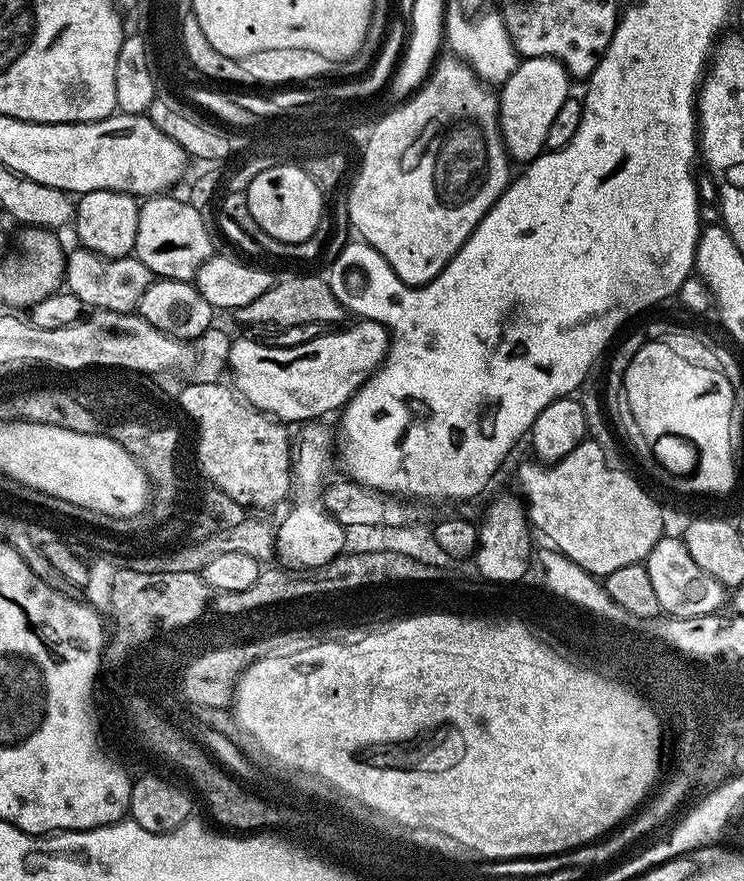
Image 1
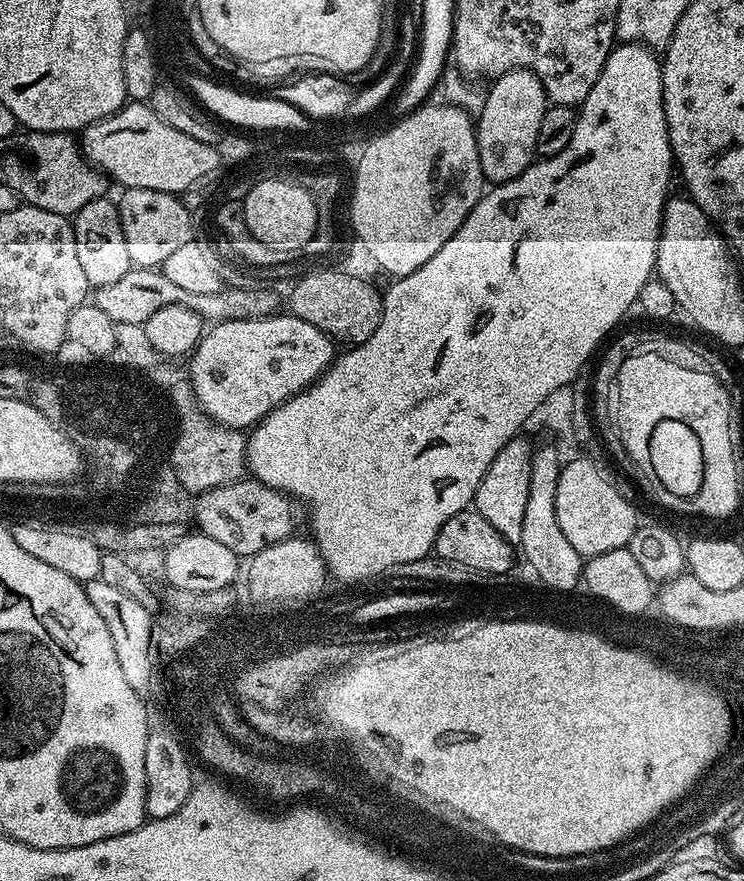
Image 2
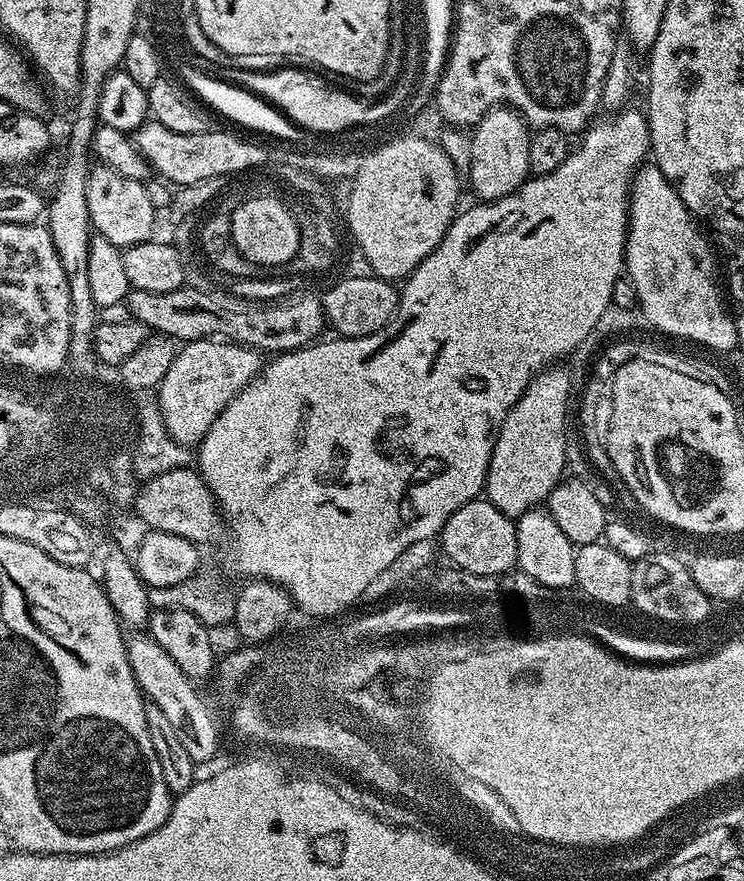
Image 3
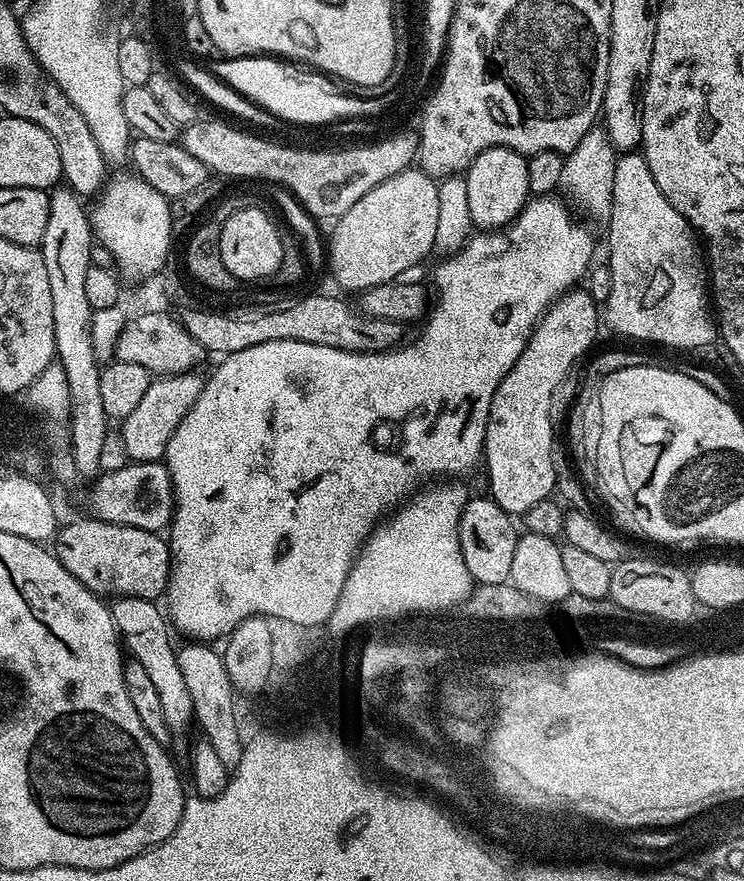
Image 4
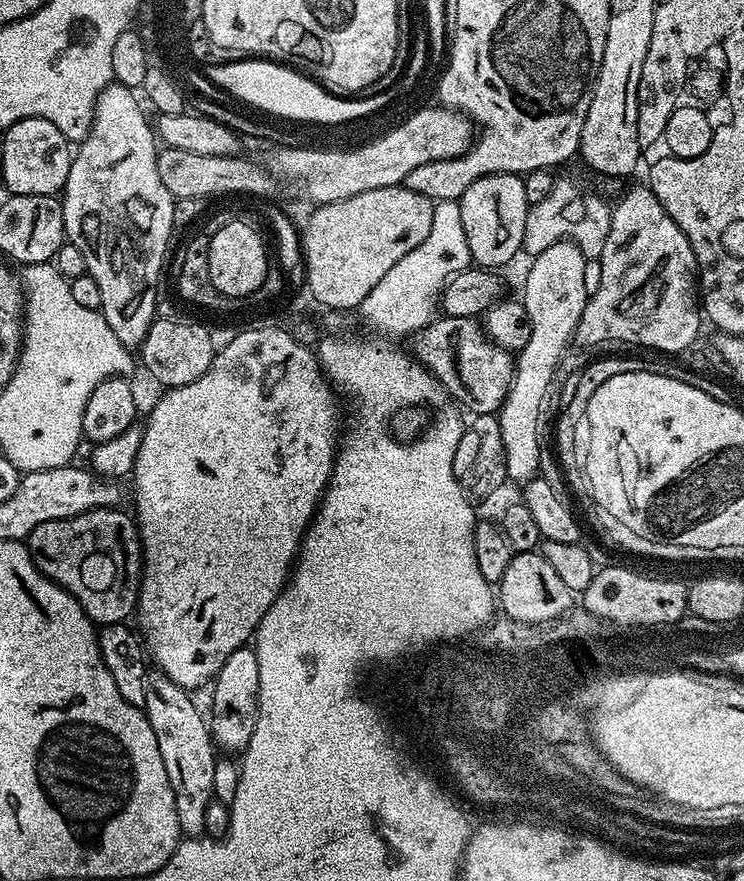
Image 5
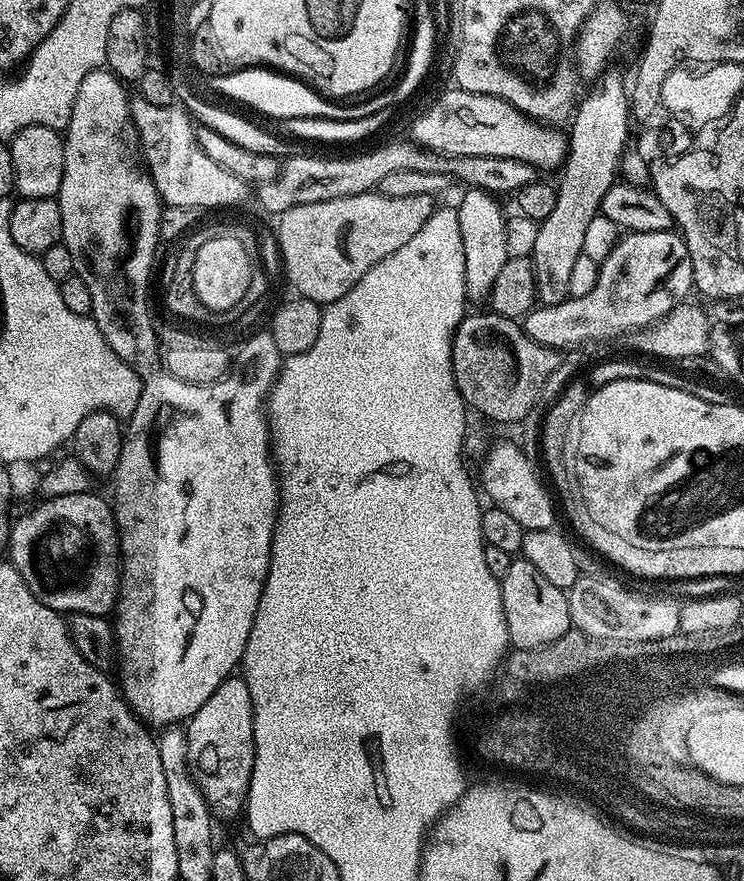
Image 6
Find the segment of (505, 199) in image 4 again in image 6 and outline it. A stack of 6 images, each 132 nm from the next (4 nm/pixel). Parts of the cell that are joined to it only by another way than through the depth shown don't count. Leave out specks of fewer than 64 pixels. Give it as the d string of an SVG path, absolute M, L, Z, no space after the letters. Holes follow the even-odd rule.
M468 188L460 204L455 205L458 214L458 230L462 230L462 254L464 255L464 294L469 301L487 301L492 295L494 281L502 271L502 266L510 258L510 224L504 221L504 212L500 209L501 201L491 192L483 192L480 188Z

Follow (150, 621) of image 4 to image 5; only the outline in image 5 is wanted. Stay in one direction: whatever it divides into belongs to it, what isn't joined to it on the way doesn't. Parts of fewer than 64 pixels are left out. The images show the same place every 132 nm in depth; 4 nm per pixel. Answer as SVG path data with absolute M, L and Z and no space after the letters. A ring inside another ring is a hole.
M152 670L146 682L146 702L143 714L158 738L158 750L165 763L166 776L174 791L175 810L181 833L196 838L205 833L206 808L214 799L214 768L218 749L212 738L209 721L200 713L200 708L191 700L189 689L178 686L165 672Z

